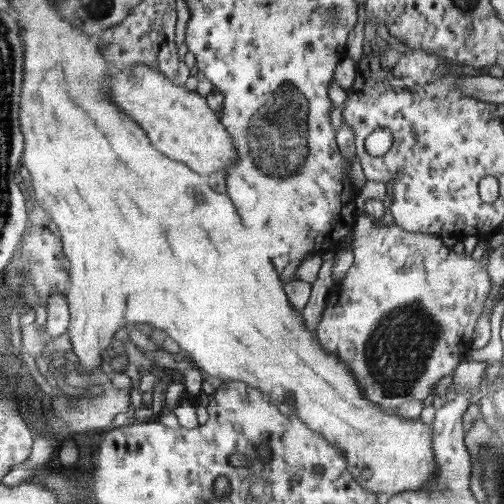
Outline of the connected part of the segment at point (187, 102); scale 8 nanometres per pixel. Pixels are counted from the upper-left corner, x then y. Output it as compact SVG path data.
M145 65L136 66L130 72L111 67L110 78L115 78L110 82L111 90L115 90L115 94L113 94L115 98L112 99L148 132L154 145L169 158L185 163L193 171L206 177L215 174L215 172L223 172L224 174L231 165L235 165L240 159L238 146L232 134L222 123L222 118L219 118L215 111L209 109L207 98L200 96L195 90L187 90L184 86L177 86L158 68Z

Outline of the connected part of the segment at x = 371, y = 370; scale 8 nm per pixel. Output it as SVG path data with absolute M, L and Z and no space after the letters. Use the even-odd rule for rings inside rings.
M364 219L360 220L355 226L353 234L355 234L354 248L354 263L345 278L340 280L340 290L337 292L337 300L329 302L329 310L331 314L323 318L323 322L319 324L318 338L320 343L335 356L340 356L345 364L351 369L353 376L357 379L358 385L361 387L365 398L371 402L382 406L382 410L394 412L404 401L423 400L429 396L429 390L436 382L445 376L451 374L451 370L459 364L461 356L465 354L465 348L471 342L471 334L475 328L475 320L479 318L481 310L483 310L483 302L491 290L491 280L487 276L487 258L484 257L479 261L471 259L471 255L465 254L457 248L447 248L444 246L439 236L431 235L430 233L421 234L415 232L407 232L398 227L395 223L389 225L373 226L366 225Z

